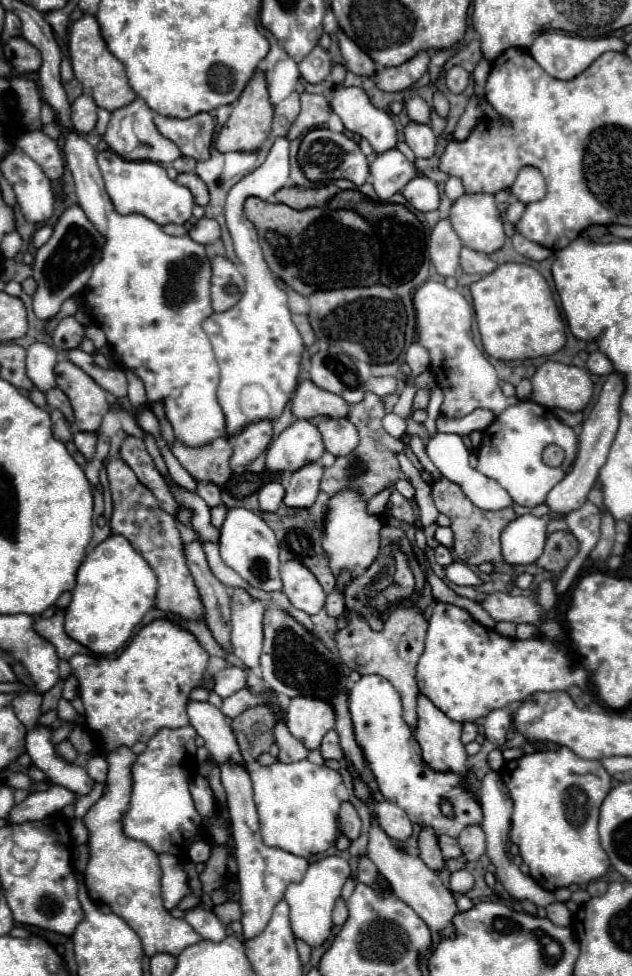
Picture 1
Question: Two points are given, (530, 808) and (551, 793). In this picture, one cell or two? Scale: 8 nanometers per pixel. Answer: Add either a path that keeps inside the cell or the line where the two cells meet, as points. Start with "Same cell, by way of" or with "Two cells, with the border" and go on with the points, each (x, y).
Same cell, by way of (530, 804)

